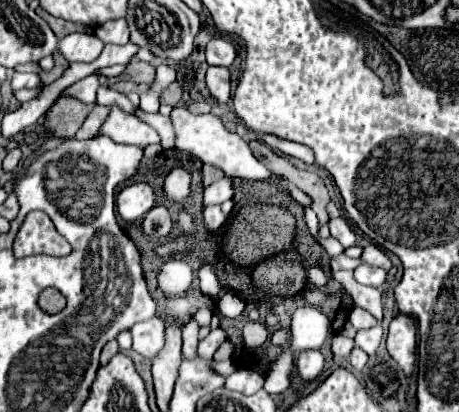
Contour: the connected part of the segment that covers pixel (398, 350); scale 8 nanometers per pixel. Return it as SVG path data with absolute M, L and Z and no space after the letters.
M398 314L390 322L390 330L386 338L386 348L390 356L394 356L394 360L408 376L412 376L417 367L417 333L414 320L406 314Z

